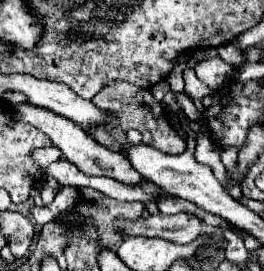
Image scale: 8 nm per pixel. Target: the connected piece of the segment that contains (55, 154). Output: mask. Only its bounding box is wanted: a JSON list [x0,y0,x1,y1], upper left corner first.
[32,146,62,170]

